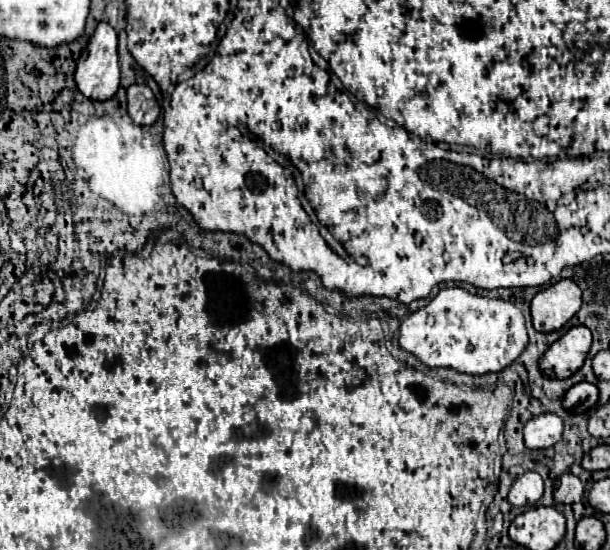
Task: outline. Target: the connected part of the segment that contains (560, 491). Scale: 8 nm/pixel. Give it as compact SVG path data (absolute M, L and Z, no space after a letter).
M571 472L559 476L559 480L555 482L555 492L553 498L557 504L575 504L583 498L583 484L577 476L573 476Z

